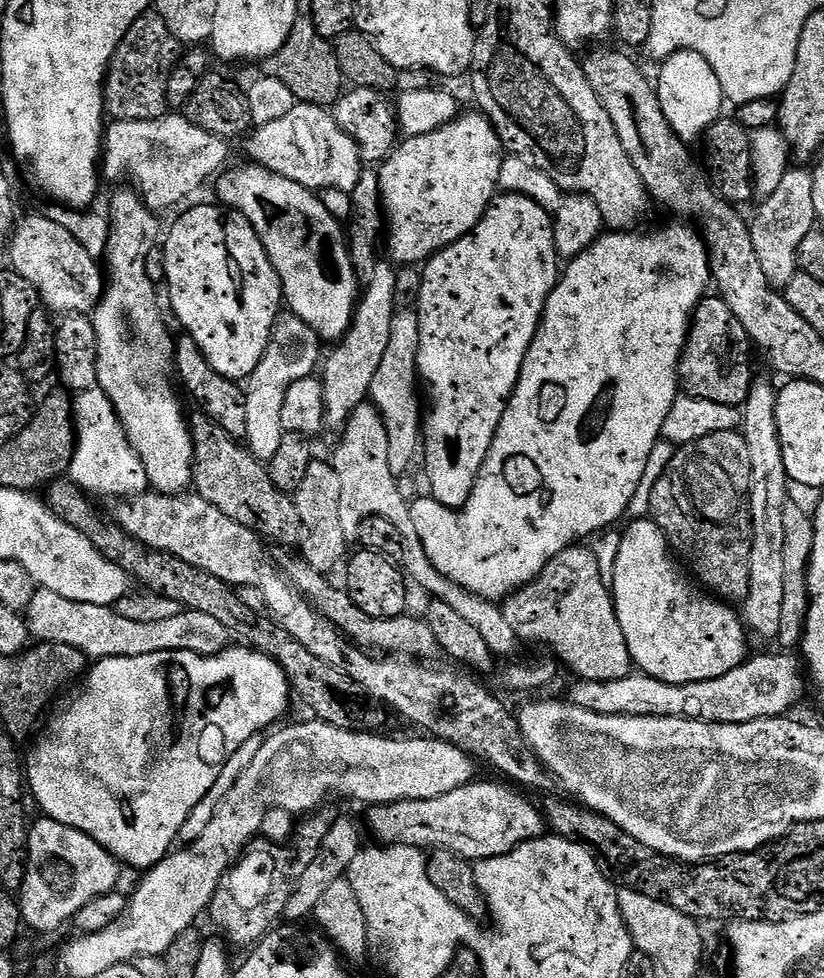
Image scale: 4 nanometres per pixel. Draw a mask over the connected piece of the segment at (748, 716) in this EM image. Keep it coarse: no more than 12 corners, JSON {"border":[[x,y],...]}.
{"border":[[755,656],[706,682],[580,680],[594,714],[741,724],[791,713],[801,657]]}

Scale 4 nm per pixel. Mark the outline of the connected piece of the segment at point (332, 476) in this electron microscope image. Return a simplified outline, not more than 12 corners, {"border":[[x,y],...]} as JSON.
{"border":[[313,459],[294,493],[314,570],[332,574],[349,555],[342,481]]}

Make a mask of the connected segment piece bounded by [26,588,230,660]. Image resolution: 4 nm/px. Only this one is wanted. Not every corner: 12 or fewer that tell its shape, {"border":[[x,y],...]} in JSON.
{"border":[[40,588],[29,633],[90,658],[230,644],[222,622],[180,610],[162,622]]}

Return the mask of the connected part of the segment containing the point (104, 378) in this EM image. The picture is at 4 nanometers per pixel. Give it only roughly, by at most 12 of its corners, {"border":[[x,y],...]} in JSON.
{"border":[[116,192],[91,313],[98,386],[167,496],[196,443],[148,259],[159,215]]}

